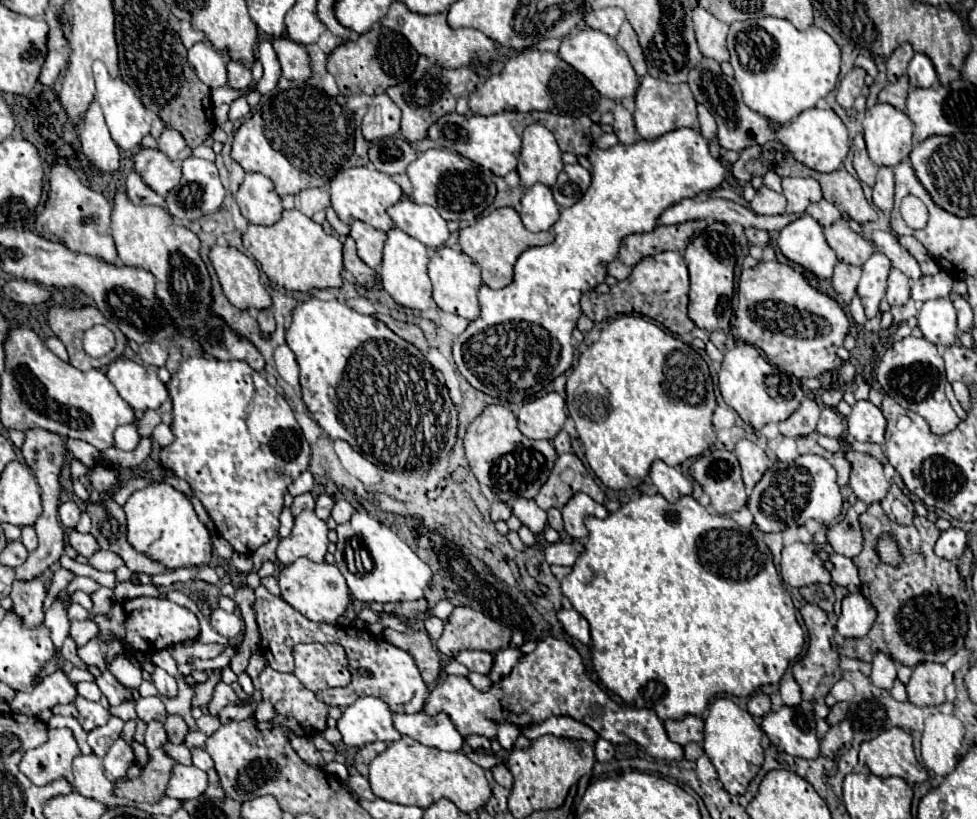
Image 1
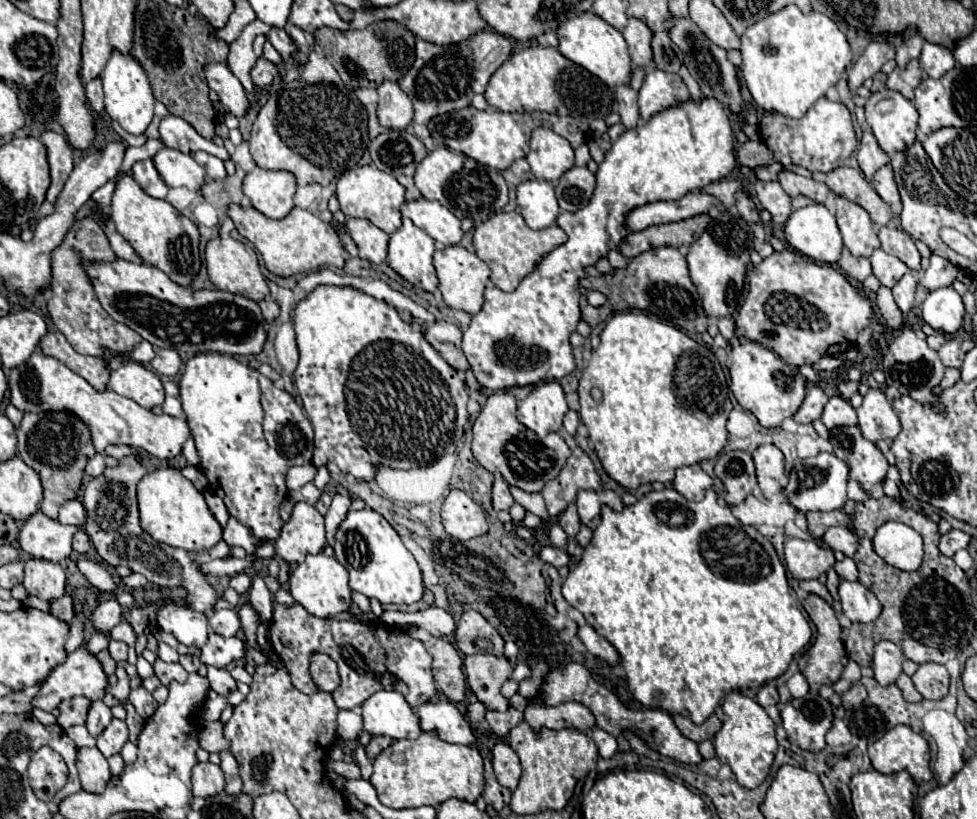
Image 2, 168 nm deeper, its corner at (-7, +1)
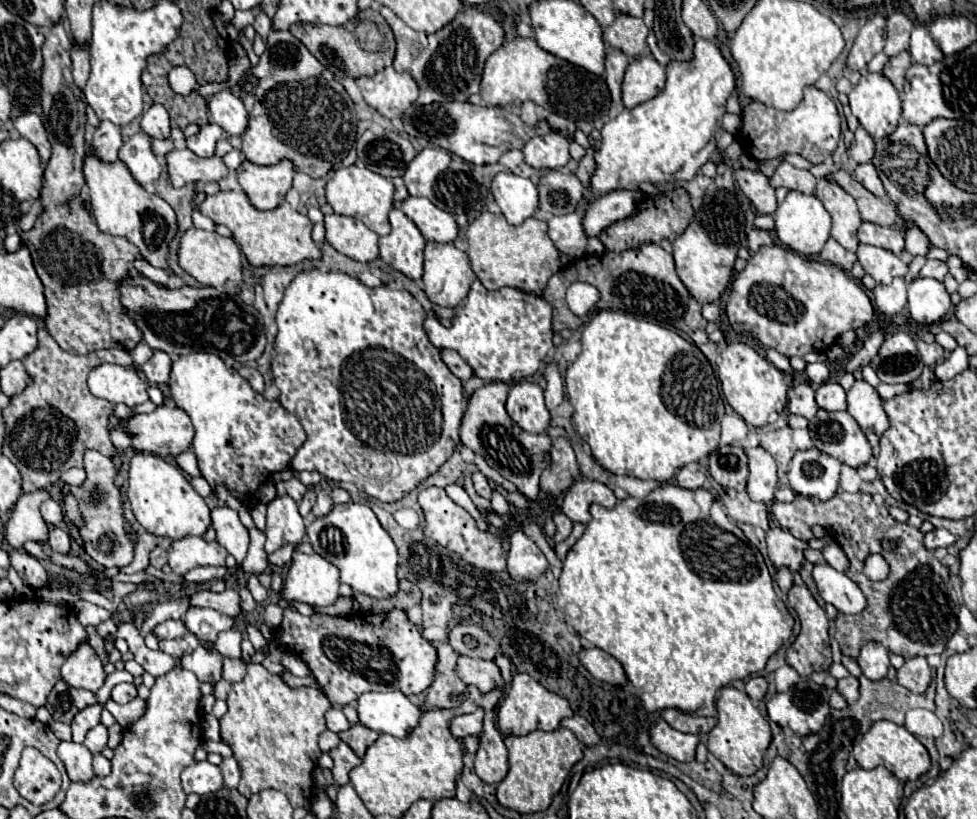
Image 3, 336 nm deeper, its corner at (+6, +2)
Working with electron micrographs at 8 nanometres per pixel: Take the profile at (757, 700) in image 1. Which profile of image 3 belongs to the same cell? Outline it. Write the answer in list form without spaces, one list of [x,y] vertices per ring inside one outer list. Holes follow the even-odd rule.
[[[752,676],[752,678],[746,680],[746,694],[756,702],[764,698],[766,688],[768,688],[768,682],[766,682],[764,676]]]

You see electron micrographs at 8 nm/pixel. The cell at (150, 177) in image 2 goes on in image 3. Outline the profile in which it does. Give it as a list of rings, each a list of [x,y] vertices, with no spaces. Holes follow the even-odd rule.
[[[144,132],[134,134],[124,142],[120,148],[120,160],[128,166],[140,186],[152,184],[162,172],[162,164],[152,152],[152,138]]]

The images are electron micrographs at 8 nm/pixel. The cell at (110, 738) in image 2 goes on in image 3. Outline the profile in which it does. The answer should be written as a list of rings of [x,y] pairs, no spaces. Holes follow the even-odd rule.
[[[98,724],[94,728],[90,728],[90,732],[86,734],[86,740],[84,740],[84,746],[92,752],[92,754],[98,754],[102,752],[102,748],[106,746],[108,742],[108,730],[104,724]]]

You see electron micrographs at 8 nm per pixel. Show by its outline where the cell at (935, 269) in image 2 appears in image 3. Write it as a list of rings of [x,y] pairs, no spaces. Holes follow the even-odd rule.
[[[926,260],[924,268],[920,270],[920,276],[930,276],[936,280],[944,280],[946,274],[948,274],[948,264],[942,260]]]

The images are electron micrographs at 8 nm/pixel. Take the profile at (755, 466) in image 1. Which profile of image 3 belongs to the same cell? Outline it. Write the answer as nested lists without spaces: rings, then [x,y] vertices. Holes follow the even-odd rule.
[[[760,446],[748,450],[746,454],[748,454],[748,466],[750,466],[750,476],[746,486],[748,496],[754,502],[772,504],[776,482],[778,482],[774,458]]]

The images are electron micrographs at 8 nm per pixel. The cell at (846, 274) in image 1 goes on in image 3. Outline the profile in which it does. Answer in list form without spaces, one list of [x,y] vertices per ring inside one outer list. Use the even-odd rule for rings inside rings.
[[[828,238],[828,242],[824,244],[824,248],[822,248],[822,252],[820,252],[820,260],[830,262],[830,264],[836,264],[836,266],[840,266],[842,270],[850,272],[850,270],[852,270],[852,264],[856,262],[856,254],[844,250],[834,238]]]

